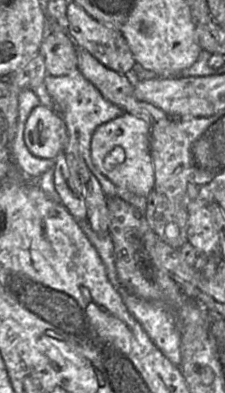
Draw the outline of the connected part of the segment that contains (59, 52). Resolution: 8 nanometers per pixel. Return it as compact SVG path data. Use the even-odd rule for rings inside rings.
M51 31L43 39L39 53L45 60L48 74L62 76L77 70L74 40L64 31Z

